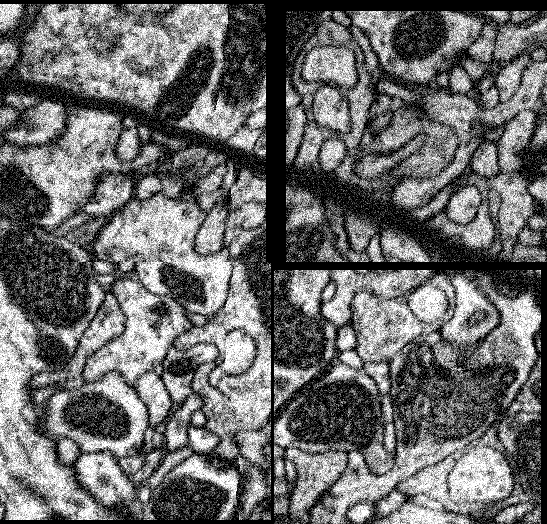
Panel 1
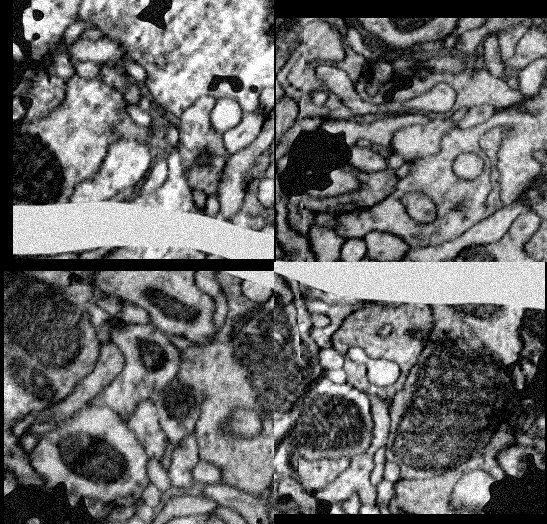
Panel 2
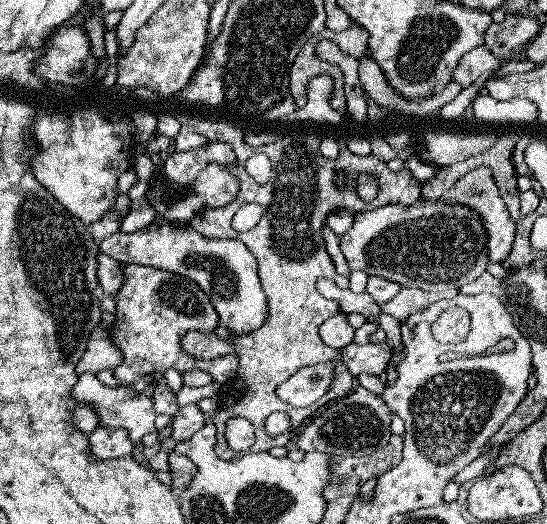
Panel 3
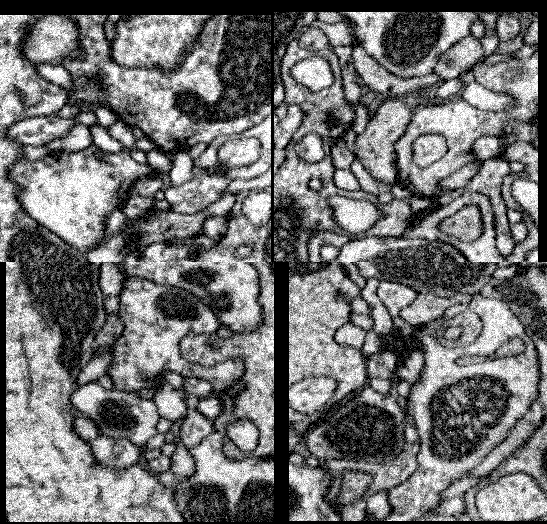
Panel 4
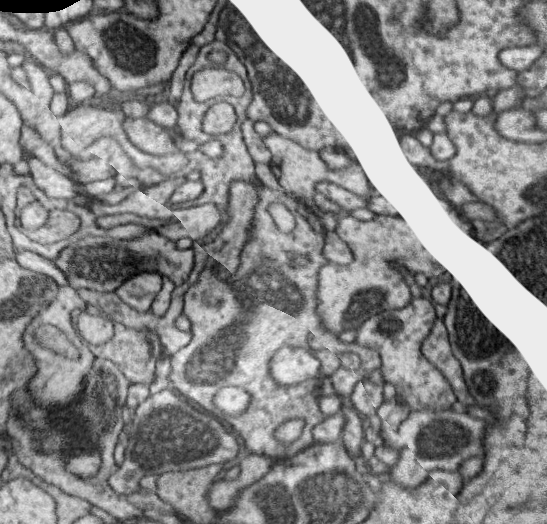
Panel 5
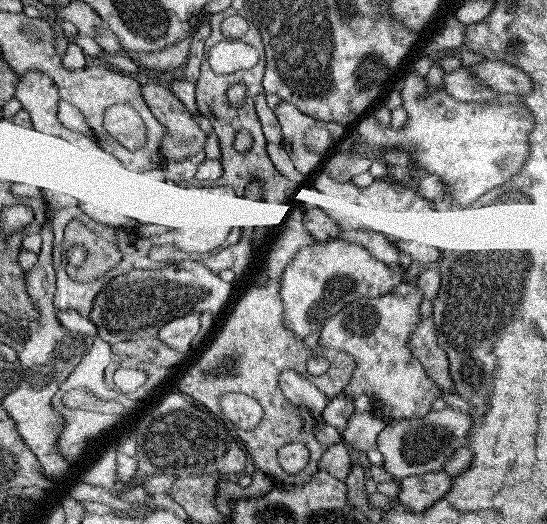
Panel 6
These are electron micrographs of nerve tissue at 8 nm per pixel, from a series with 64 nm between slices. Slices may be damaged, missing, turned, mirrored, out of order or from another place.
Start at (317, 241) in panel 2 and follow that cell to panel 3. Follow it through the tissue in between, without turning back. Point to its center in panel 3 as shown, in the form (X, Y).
(426, 247)

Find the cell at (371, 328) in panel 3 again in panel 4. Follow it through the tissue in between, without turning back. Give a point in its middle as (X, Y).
(373, 345)

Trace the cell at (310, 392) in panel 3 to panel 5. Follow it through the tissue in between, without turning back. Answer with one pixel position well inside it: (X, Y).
(231, 401)

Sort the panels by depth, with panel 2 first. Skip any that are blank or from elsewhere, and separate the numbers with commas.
2, 1, 5, 6, 4, 3

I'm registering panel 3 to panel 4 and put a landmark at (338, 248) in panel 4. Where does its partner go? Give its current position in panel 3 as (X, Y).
(349, 221)

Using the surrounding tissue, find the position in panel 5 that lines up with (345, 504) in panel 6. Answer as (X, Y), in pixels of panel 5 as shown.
(340, 467)

